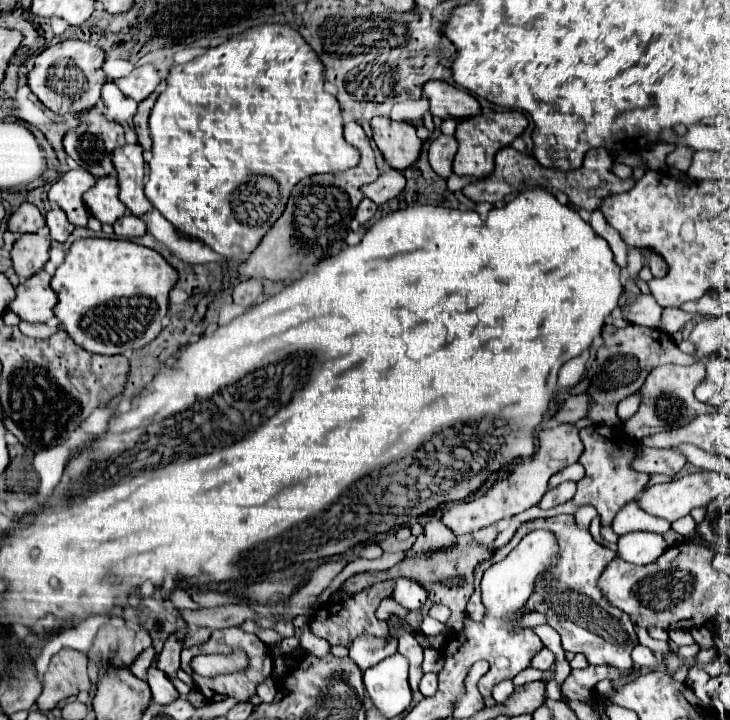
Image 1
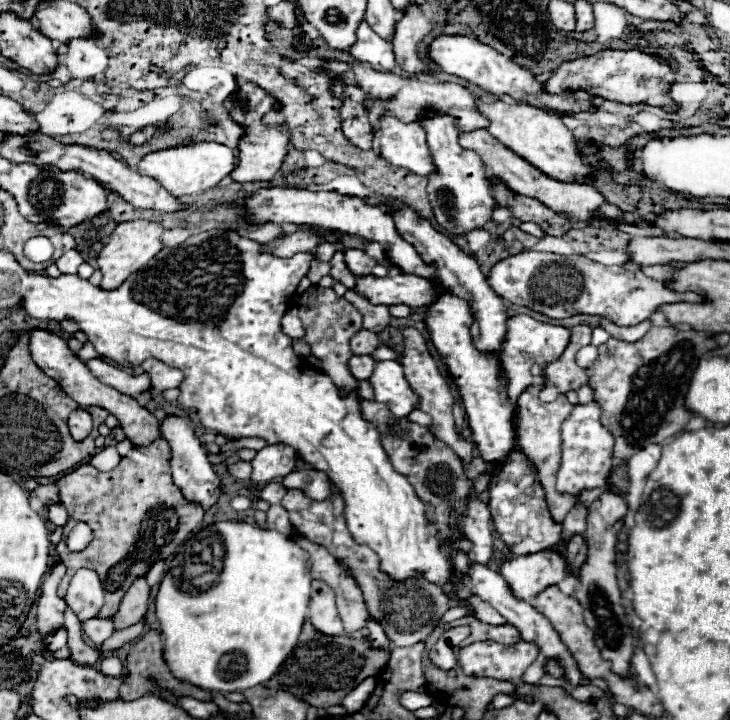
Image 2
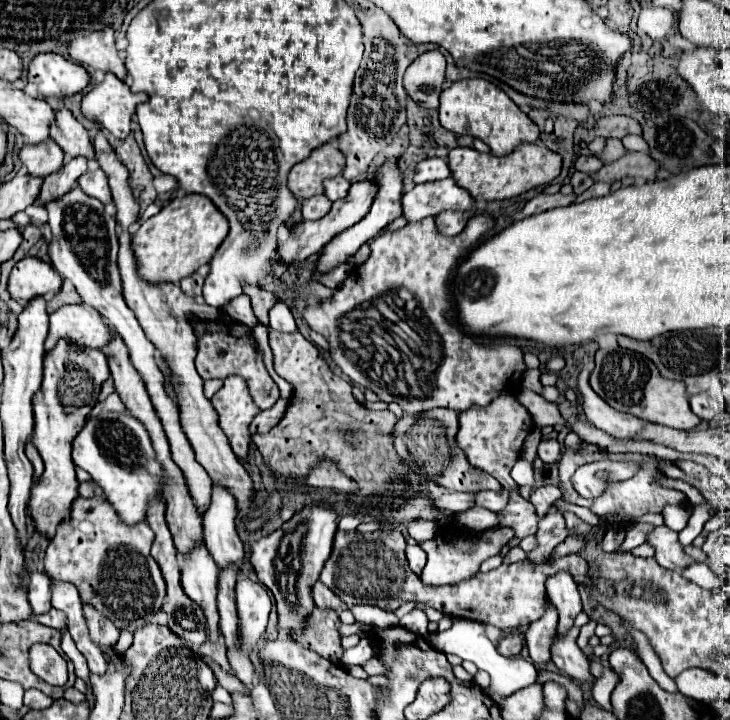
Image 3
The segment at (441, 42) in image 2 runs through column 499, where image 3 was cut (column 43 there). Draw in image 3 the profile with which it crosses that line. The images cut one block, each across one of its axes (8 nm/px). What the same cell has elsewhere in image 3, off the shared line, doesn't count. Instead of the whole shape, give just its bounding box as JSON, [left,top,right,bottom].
[28,52,90,98]

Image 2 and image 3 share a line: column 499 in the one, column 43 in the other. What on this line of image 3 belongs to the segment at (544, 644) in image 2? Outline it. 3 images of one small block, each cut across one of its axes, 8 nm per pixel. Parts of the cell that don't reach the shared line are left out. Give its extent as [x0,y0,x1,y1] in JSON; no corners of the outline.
[28,572,52,612]

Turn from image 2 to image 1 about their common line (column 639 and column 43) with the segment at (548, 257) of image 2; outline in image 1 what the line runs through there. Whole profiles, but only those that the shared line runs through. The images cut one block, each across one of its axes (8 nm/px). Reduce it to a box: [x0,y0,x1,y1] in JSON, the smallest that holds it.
[8,272,56,324]

